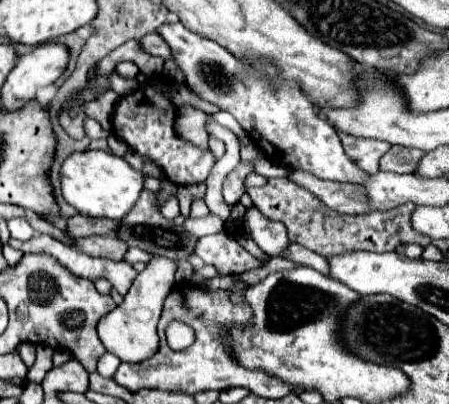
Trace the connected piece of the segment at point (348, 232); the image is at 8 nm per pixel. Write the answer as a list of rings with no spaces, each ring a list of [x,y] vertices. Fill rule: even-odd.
[[[288,177],[268,179],[262,187],[248,189],[252,203],[270,219],[282,221],[287,228],[288,239],[292,243],[298,243],[318,255],[332,257],[346,251],[374,251],[374,253],[386,253],[394,251],[398,245],[402,245],[402,229],[404,229],[404,243],[418,243],[426,247],[432,239],[414,231],[410,225],[410,215],[416,205],[406,203],[390,211],[374,211],[368,215],[342,215],[338,211],[328,209],[322,201],[316,201],[308,189],[304,189]]]

